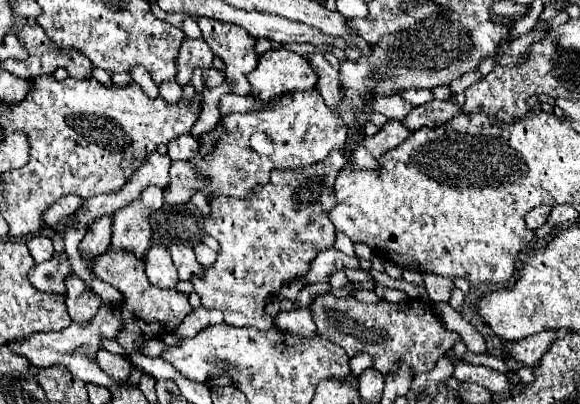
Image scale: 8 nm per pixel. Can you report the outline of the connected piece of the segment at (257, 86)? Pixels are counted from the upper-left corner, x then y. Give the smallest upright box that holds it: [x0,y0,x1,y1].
[247,49,319,101]

